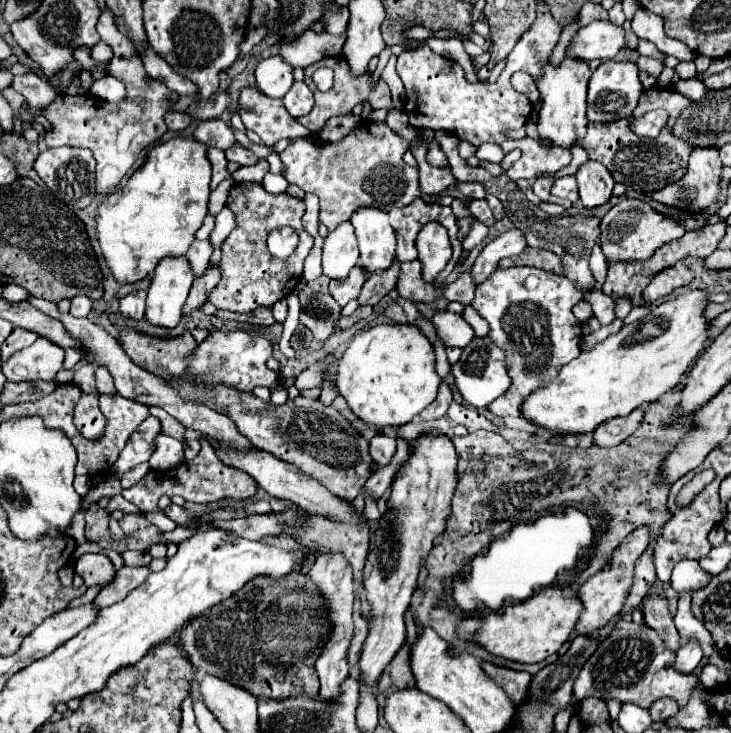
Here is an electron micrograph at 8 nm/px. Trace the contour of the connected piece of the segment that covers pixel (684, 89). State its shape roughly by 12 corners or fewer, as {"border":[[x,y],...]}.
{"border":[[679,79],[673,83],[683,97],[697,101],[707,93],[699,79]]}

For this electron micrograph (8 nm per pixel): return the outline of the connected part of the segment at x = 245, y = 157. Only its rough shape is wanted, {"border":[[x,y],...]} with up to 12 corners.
{"border":[[231,147],[225,151],[229,161],[243,165],[255,165],[259,159],[239,147]]}

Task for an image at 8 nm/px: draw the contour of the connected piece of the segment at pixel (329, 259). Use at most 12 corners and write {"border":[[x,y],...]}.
{"border":[[351,223],[325,237],[323,275],[347,279],[359,263]]}

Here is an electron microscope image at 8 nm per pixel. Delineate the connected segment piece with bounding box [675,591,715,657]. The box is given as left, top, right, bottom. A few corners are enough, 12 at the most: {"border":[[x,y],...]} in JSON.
{"border":[[689,591],[679,595],[675,627],[683,639],[697,639],[705,657],[715,645],[691,615]]}

